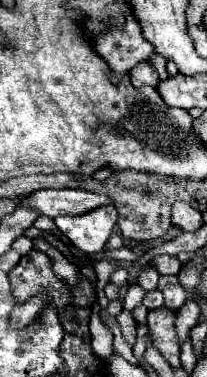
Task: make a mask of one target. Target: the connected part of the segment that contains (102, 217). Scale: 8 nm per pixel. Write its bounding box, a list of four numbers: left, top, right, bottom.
[56,204,118,254]

